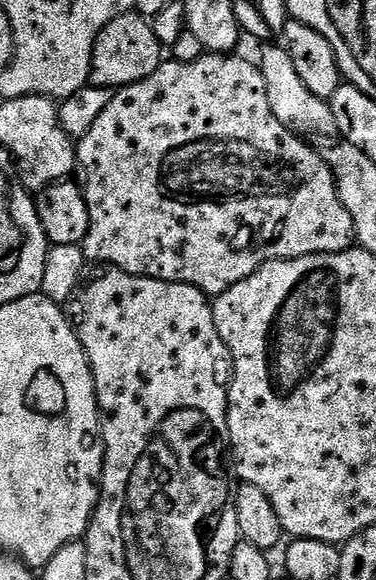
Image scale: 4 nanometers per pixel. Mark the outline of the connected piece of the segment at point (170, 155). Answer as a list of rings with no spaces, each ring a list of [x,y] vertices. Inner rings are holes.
[[[206,53],[198,61],[190,61],[189,63],[161,62],[160,68],[154,73],[150,73],[150,77],[146,77],[142,82],[132,83],[128,87],[119,88],[116,96],[110,101],[110,105],[102,111],[97,120],[94,121],[93,127],[79,140],[76,148],[76,166],[78,168],[78,176],[80,175],[81,179],[79,179],[79,182],[82,184],[84,200],[90,213],[90,229],[82,244],[85,260],[91,261],[96,265],[121,267],[124,271],[129,271],[131,275],[144,275],[147,279],[161,279],[167,283],[185,283],[191,287],[196,287],[209,297],[215,297],[221,295],[226,289],[230,289],[238,281],[248,279],[263,263],[269,263],[275,259],[297,259],[307,255],[329,255],[330,253],[349,250],[353,246],[356,237],[354,221],[350,217],[350,213],[346,213],[346,205],[342,205],[340,194],[336,188],[336,179],[328,168],[328,163],[325,161],[323,154],[319,150],[316,152],[314,148],[307,147],[304,144],[307,142],[301,136],[297,135],[296,132],[289,129],[286,125],[282,125],[282,121],[278,121],[278,117],[274,117],[274,109],[270,109],[270,97],[266,97],[266,81],[262,77],[259,66],[253,60],[251,63],[250,60],[239,59],[238,56],[239,54],[236,53],[227,55]]]

